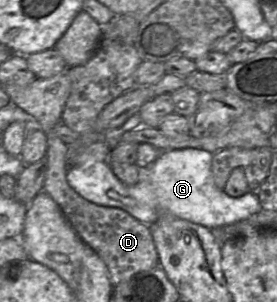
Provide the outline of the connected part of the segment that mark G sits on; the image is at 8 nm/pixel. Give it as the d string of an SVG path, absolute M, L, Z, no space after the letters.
M197 148L168 149L162 151L153 163L138 168L138 182L126 185L114 174L107 161L86 162L69 167L68 185L84 199L101 206L115 207L129 213L150 226L164 214L215 229L248 218L261 210L254 191L239 197L230 197L214 182L211 165L213 154Z

